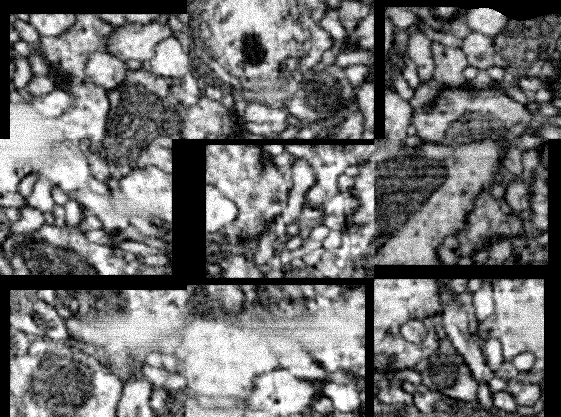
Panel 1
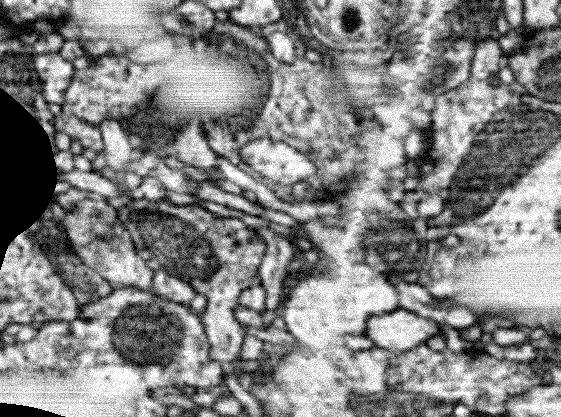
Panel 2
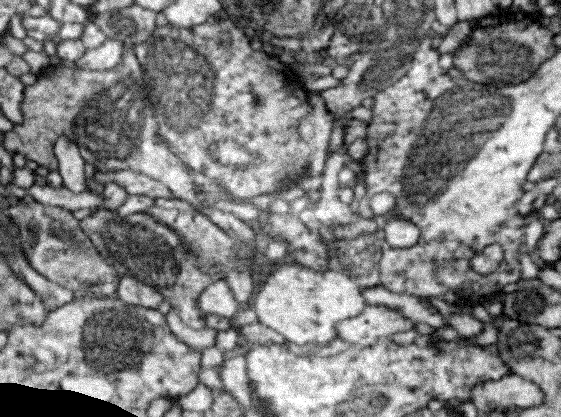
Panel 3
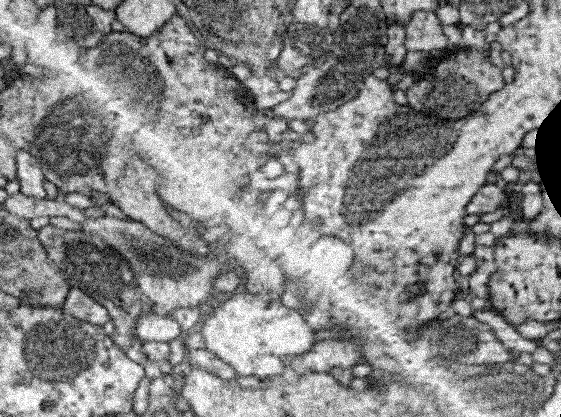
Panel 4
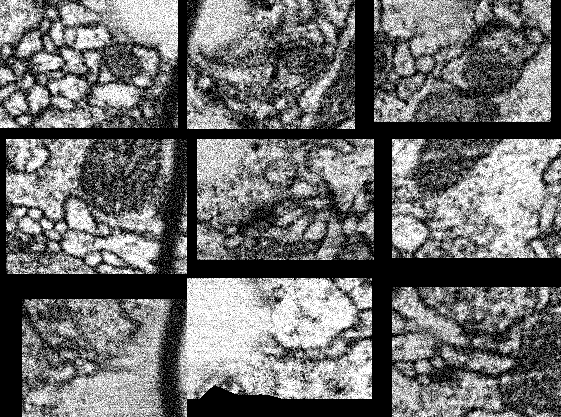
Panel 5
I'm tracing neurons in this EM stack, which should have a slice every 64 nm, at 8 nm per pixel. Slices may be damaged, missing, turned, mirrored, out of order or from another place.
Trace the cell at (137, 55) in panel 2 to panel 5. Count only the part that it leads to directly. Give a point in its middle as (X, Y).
(126, 96)

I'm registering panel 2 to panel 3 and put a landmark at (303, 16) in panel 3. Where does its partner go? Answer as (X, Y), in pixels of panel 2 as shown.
(364, 30)

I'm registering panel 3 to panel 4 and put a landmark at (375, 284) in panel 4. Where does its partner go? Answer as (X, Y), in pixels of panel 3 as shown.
(446, 255)

